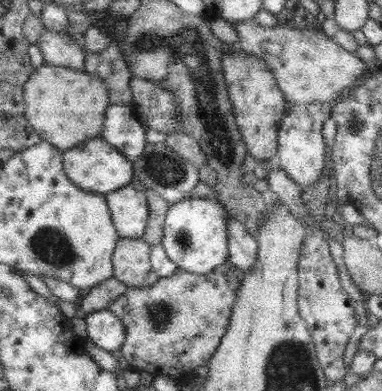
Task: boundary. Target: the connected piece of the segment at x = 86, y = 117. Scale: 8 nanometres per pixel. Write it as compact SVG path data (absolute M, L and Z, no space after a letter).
M44 64L25 84L27 119L43 140L54 144L62 152L101 137L110 106L106 84L80 69Z

